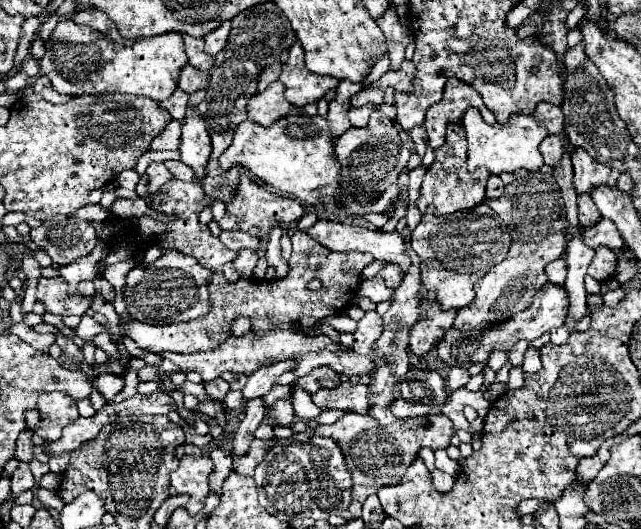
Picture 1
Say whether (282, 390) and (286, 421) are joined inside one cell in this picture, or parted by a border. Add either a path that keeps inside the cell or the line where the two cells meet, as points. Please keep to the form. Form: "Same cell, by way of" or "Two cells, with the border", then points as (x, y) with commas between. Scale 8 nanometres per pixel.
Two cells, with the border (266, 408), (272, 407), (273, 403), (275, 401), (278, 401), (279, 399), (291, 397)

